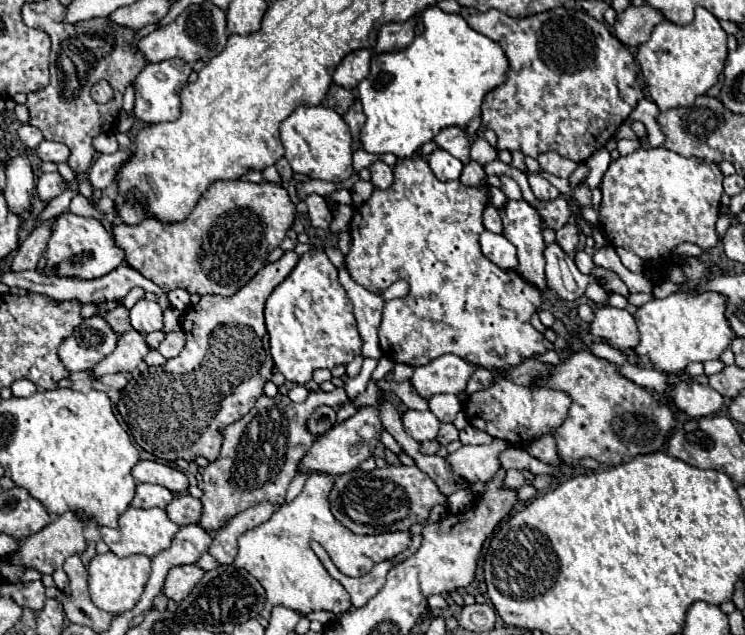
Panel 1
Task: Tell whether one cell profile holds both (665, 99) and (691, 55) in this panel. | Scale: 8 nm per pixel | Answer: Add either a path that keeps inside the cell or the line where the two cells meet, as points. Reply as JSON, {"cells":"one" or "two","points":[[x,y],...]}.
{"cells":"one","points":[[670,99]]}

